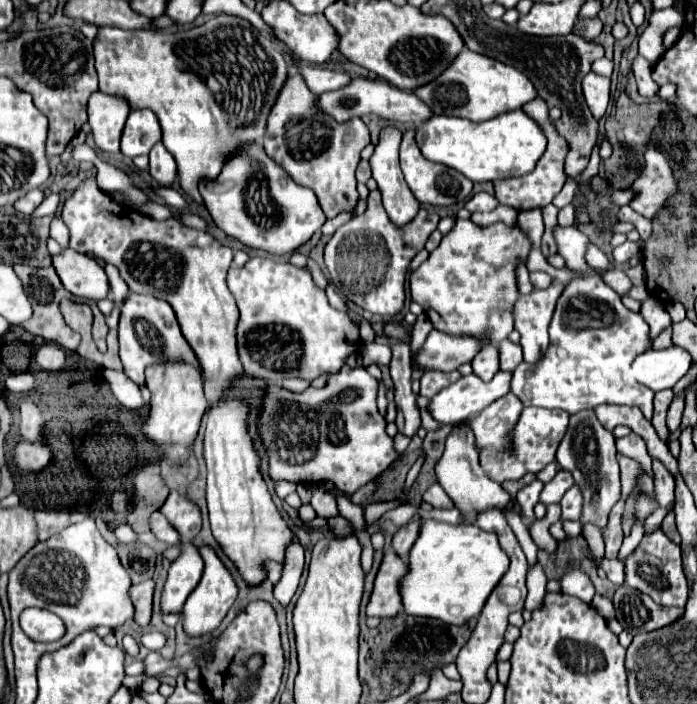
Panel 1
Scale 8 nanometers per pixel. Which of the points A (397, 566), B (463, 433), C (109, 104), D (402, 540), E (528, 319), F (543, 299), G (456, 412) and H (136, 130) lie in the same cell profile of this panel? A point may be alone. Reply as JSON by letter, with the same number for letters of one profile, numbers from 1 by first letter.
{"A":1,"B":2,"C":3,"D":4,"E":5,"F":5,"G":6,"H":7}

